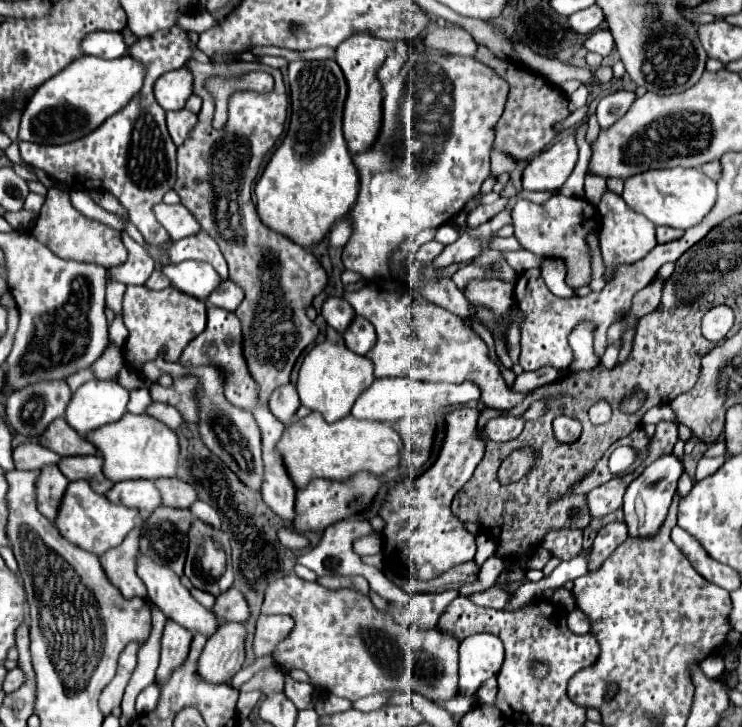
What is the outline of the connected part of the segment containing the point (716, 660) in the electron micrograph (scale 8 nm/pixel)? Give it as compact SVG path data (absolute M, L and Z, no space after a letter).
M710 656L700 664L702 672L709 678L717 678L724 674L724 661L721 657Z

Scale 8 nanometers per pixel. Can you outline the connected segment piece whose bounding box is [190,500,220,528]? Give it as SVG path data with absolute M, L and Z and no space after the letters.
M196 500L196 502L190 506L190 510L192 510L192 514L194 514L194 516L202 518L204 522L212 524L214 528L218 528L218 526L220 526L218 512L216 512L216 510L214 510L210 504L206 504L206 502L202 502L202 500Z

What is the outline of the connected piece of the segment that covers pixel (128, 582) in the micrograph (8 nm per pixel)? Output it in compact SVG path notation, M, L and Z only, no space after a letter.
M142 524L136 526L120 545L108 552L110 562L106 562L106 554L100 556L100 564L106 572L106 578L112 582L112 586L120 590L124 598L146 598L146 586L135 571L141 528Z

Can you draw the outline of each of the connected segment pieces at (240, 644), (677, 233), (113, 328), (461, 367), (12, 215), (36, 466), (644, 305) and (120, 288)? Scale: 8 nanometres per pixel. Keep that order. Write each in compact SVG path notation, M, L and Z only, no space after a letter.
M224 622L216 634L208 638L196 668L204 682L224 684L232 680L244 664L244 638L246 628L236 622Z
M658 226L656 228L656 236L658 236L658 242L660 244L666 244L668 240L676 240L676 238L680 238L684 232L679 229L674 228L666 228L666 226Z
M116 316L108 329L109 340L114 342L118 347L122 348L124 342L128 337L128 330L124 325L123 319L120 316Z
M378 280L370 282L368 286L364 286L358 292L344 294L344 298L354 308L354 312L358 316L364 316L366 320L370 320L372 326L376 328L376 346L372 346L372 350L366 354L366 358L374 364L374 376L376 378L410 376L410 378L416 378L416 380L422 380L422 382L462 382L462 380L472 380L482 388L482 402L486 406L492 406L492 408L498 408L498 410L510 410L526 396L526 394L512 392L504 384L504 378L500 376L498 366L490 360L486 342L480 340L470 328L466 328L456 314L428 302L418 292L408 292L408 290L400 292L400 284L392 289L385 288L386 285L388 285L387 281Z
M30 210L6 212L6 214L4 214L4 218L6 218L6 220L10 222L10 226L12 226L12 228L16 228L16 230L28 230L30 222L34 222L34 220L36 220L36 216L38 216L38 214L30 212Z
M26 442L26 444L18 444L12 450L12 458L14 458L14 466L18 470L40 470L40 466L46 464L58 464L60 456L36 442Z
M652 280L644 290L640 290L634 296L634 304L632 304L632 312L630 314L636 314L640 318L640 316L656 310L658 304L660 304L660 292L662 292L662 282L660 280Z
M108 278L108 282L106 282L106 304L108 304L116 314L120 314L120 310L122 310L124 290L126 290L124 284Z

